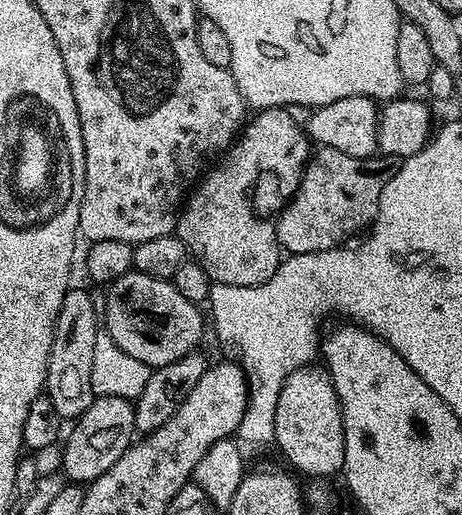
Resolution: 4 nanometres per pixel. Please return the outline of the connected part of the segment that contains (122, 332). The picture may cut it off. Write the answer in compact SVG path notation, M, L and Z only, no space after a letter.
M131 269L105 291L104 329L128 357L136 357L136 361L144 361L153 369L175 363L199 346L203 308L182 296L171 280L153 279Z

